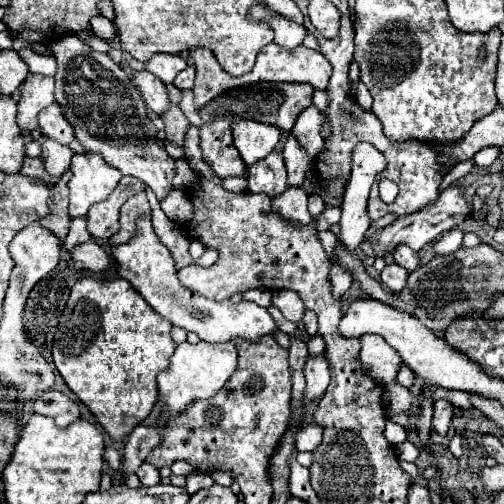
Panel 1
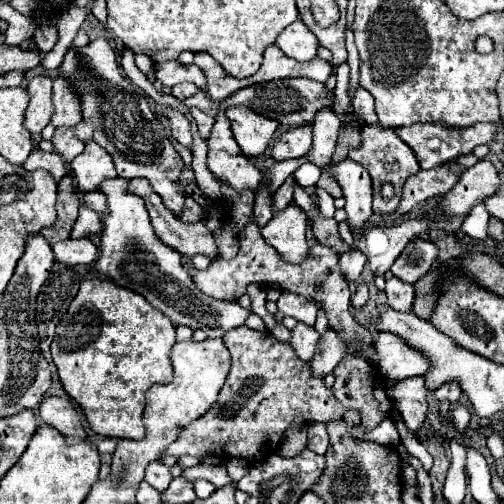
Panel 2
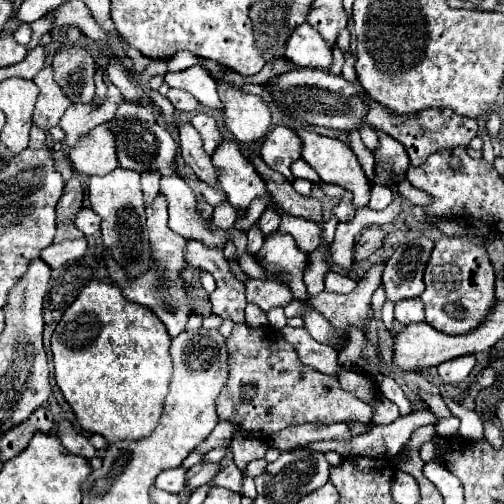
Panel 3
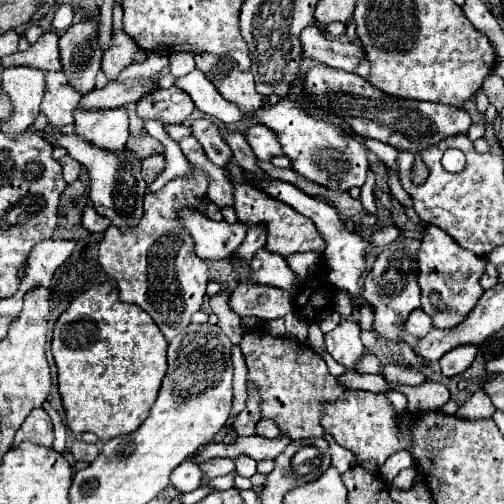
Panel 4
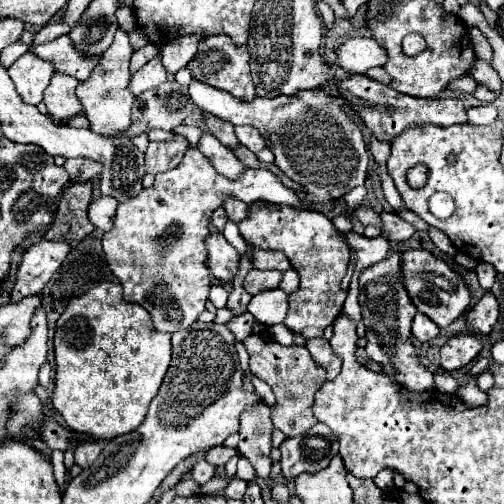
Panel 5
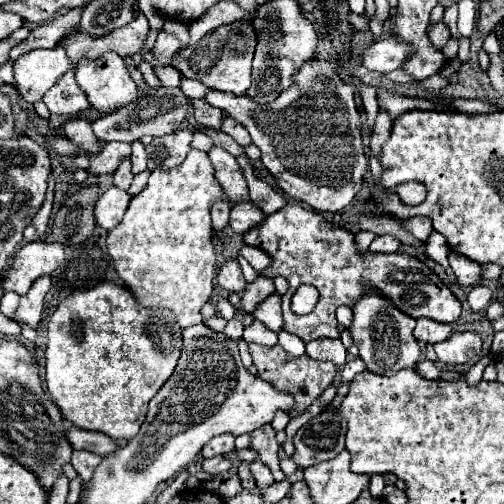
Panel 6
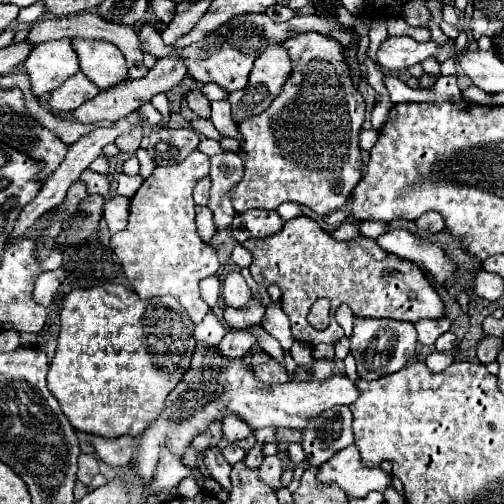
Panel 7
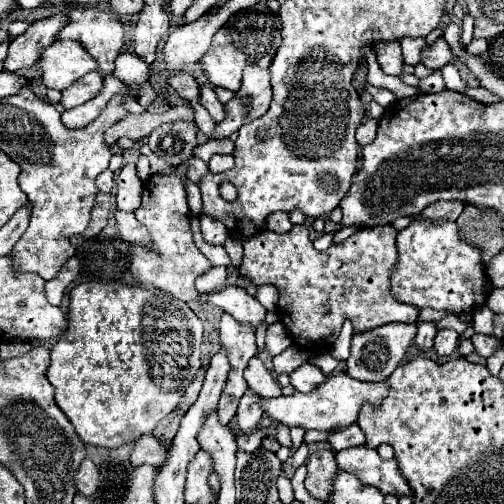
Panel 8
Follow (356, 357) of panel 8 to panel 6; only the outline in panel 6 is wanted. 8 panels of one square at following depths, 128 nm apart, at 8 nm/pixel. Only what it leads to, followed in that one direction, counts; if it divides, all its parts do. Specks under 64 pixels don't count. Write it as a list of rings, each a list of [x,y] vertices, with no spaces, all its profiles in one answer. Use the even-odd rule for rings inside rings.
[[[368,288],[362,298],[354,304],[354,322],[350,326],[354,344],[360,350],[360,358],[366,362],[368,370],[374,374],[396,374],[404,368],[416,368],[420,358],[420,346],[412,336],[416,320],[404,314],[400,308],[392,304],[386,296],[380,296],[376,290]]]

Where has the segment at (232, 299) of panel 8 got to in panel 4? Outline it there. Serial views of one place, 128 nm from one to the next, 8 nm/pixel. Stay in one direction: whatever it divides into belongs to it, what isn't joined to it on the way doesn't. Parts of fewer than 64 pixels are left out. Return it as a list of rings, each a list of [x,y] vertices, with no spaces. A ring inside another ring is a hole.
[[[190,206],[180,208],[178,220],[194,238],[196,254],[202,260],[228,258],[244,242],[244,236],[248,232],[248,224],[242,224],[240,220],[234,224],[228,224],[224,220],[214,222]]]

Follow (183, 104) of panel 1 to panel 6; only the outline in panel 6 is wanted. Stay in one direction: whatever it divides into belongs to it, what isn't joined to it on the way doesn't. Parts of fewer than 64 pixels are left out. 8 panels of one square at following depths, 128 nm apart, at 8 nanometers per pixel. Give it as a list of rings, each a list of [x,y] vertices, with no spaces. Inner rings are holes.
[[[212,146],[208,156],[210,156],[210,162],[216,170],[216,180],[228,192],[228,196],[236,196],[236,202],[246,202],[248,200],[248,186],[246,186],[244,172],[238,166],[236,158],[220,146]]]

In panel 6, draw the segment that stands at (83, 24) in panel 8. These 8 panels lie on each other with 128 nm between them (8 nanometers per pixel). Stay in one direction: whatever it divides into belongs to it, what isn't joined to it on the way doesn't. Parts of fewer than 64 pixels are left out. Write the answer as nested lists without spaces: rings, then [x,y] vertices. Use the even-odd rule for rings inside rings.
[[[106,52],[100,60],[80,64],[76,70],[76,82],[86,92],[92,108],[100,114],[118,112],[140,98],[122,56],[116,52]]]

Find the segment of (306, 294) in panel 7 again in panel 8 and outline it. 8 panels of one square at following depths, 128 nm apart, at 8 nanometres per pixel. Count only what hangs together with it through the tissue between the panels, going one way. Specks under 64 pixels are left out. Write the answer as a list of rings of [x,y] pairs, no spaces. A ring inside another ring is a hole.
[[[294,226],[286,234],[274,234],[260,230],[244,240],[244,262],[240,274],[254,284],[272,284],[280,292],[278,314],[280,322],[288,328],[296,346],[308,352],[330,350],[340,334],[344,316],[352,320],[356,332],[372,330],[388,322],[416,324],[420,308],[404,304],[392,296],[390,276],[398,264],[398,252],[388,232],[396,232],[392,226],[364,228],[350,236],[346,242],[330,246],[326,252],[318,252],[312,246],[310,230]],[[328,302],[332,308],[324,314],[320,308]]]

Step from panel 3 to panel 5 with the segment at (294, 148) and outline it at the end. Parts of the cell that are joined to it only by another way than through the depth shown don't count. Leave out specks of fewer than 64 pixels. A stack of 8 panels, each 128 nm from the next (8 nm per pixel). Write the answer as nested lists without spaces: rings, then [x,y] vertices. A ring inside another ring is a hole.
[[[236,126],[236,136],[242,146],[252,150],[254,154],[266,148],[266,138],[252,126]]]

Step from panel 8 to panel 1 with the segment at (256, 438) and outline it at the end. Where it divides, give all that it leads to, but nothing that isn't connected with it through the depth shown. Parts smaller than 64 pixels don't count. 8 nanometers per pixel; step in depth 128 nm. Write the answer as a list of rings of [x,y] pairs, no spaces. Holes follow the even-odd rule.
[[[144,462],[144,464],[138,468],[136,476],[140,478],[140,484],[146,486],[146,488],[148,488],[148,486],[156,486],[156,484],[160,482],[160,474],[158,474],[158,470],[152,468],[152,464],[148,464],[148,462]]]

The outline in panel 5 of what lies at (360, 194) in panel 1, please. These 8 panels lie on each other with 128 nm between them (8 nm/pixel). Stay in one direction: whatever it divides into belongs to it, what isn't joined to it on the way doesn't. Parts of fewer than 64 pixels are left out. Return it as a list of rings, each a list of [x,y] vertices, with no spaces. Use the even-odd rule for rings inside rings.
[[[192,80],[188,92],[192,102],[204,114],[212,114],[220,120],[232,122],[234,126],[250,124],[258,128],[260,134],[266,136],[278,168],[308,190],[310,202],[338,200],[354,186],[362,186],[366,182],[370,156],[362,132],[334,96],[312,88],[294,96],[256,98],[252,102],[242,102],[224,90],[202,84],[200,80]]]

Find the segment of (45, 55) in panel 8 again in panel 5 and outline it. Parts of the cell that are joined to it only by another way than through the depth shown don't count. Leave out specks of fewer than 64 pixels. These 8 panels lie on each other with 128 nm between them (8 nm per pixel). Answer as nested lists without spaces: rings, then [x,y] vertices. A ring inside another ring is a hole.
[[[26,52],[8,68],[8,74],[24,104],[40,104],[54,68],[50,62]]]

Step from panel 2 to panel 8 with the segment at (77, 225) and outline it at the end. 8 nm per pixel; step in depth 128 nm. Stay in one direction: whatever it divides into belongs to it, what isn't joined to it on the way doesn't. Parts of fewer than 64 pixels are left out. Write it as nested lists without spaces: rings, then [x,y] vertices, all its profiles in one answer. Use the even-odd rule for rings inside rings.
[[[116,210],[116,212],[114,212],[114,218],[116,218],[118,234],[120,234],[122,240],[126,240],[126,242],[148,244],[148,232],[144,232],[144,226],[136,220],[136,216],[134,216],[132,212]]]

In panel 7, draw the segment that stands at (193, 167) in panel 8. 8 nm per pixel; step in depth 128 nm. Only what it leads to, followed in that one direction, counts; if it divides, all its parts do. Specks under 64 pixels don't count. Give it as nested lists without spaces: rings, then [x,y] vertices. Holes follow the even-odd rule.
[[[204,178],[200,184],[196,184],[194,188],[194,202],[198,206],[206,206],[208,204],[208,198],[210,198],[210,180]]]

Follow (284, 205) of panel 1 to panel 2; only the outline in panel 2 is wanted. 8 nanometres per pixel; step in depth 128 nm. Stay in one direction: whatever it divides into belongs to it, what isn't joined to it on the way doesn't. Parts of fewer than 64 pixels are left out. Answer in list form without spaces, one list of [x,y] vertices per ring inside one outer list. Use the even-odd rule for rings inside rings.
[[[292,202],[272,216],[272,220],[262,228],[262,236],[284,256],[284,260],[296,262],[304,260],[304,254],[308,250],[306,226],[308,216],[298,204]]]

